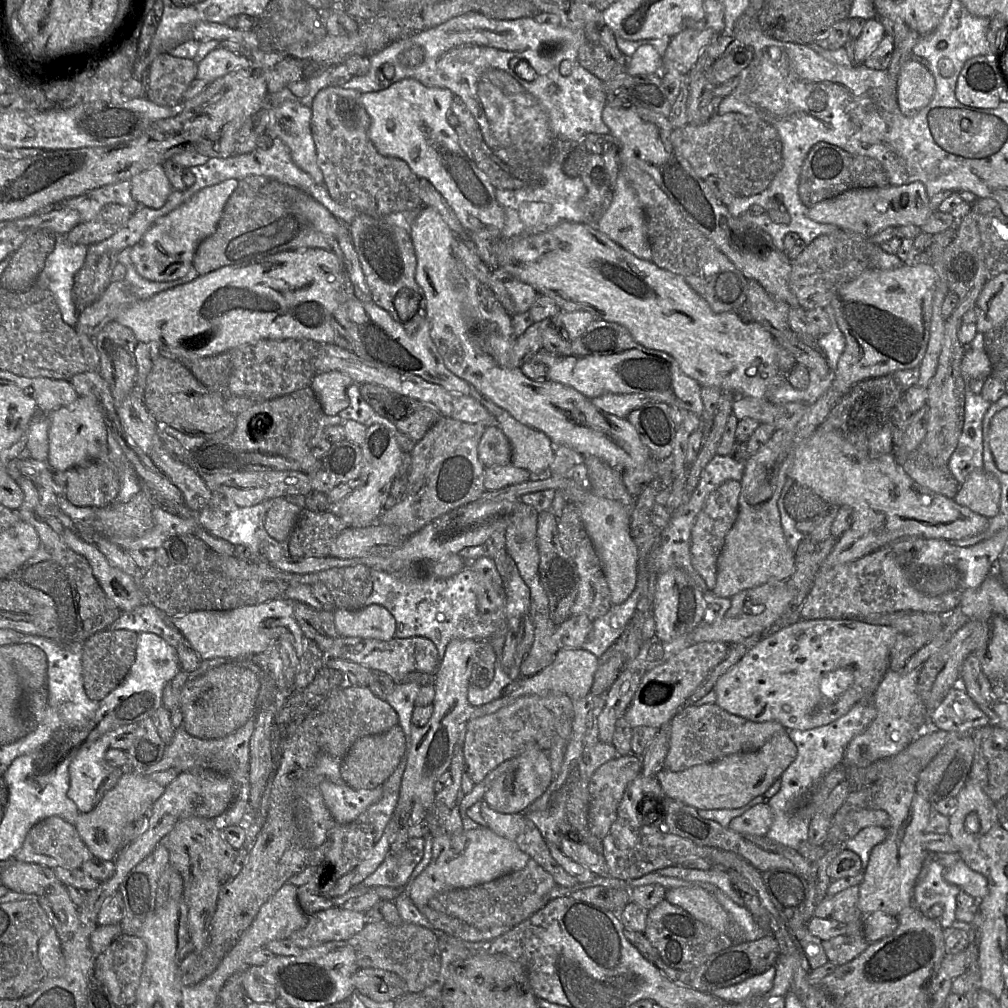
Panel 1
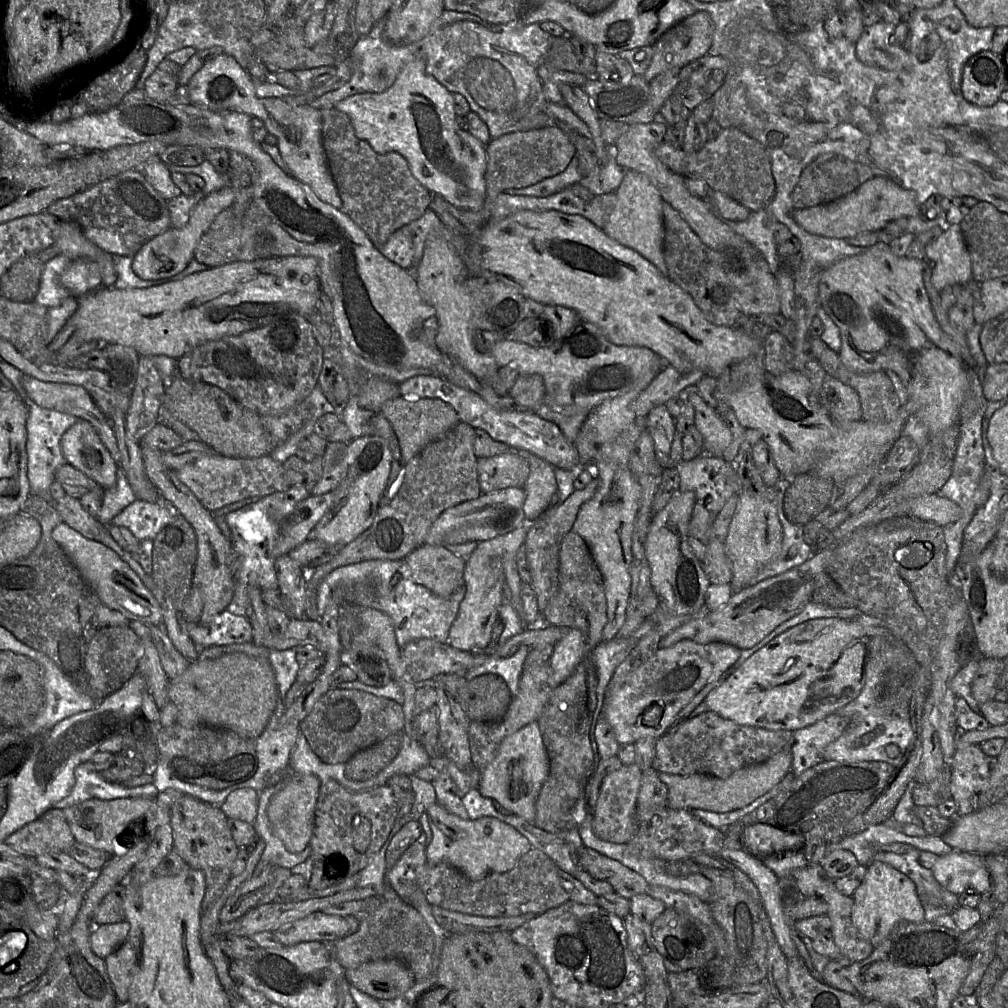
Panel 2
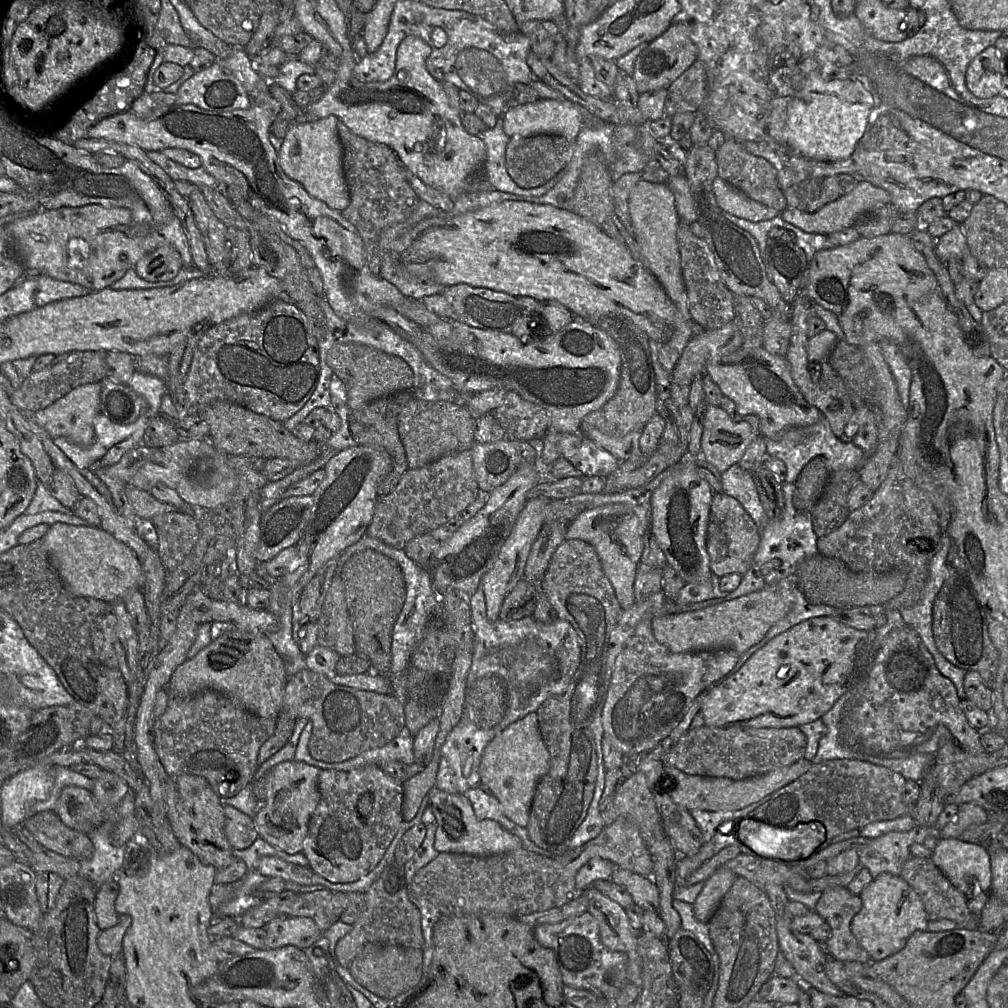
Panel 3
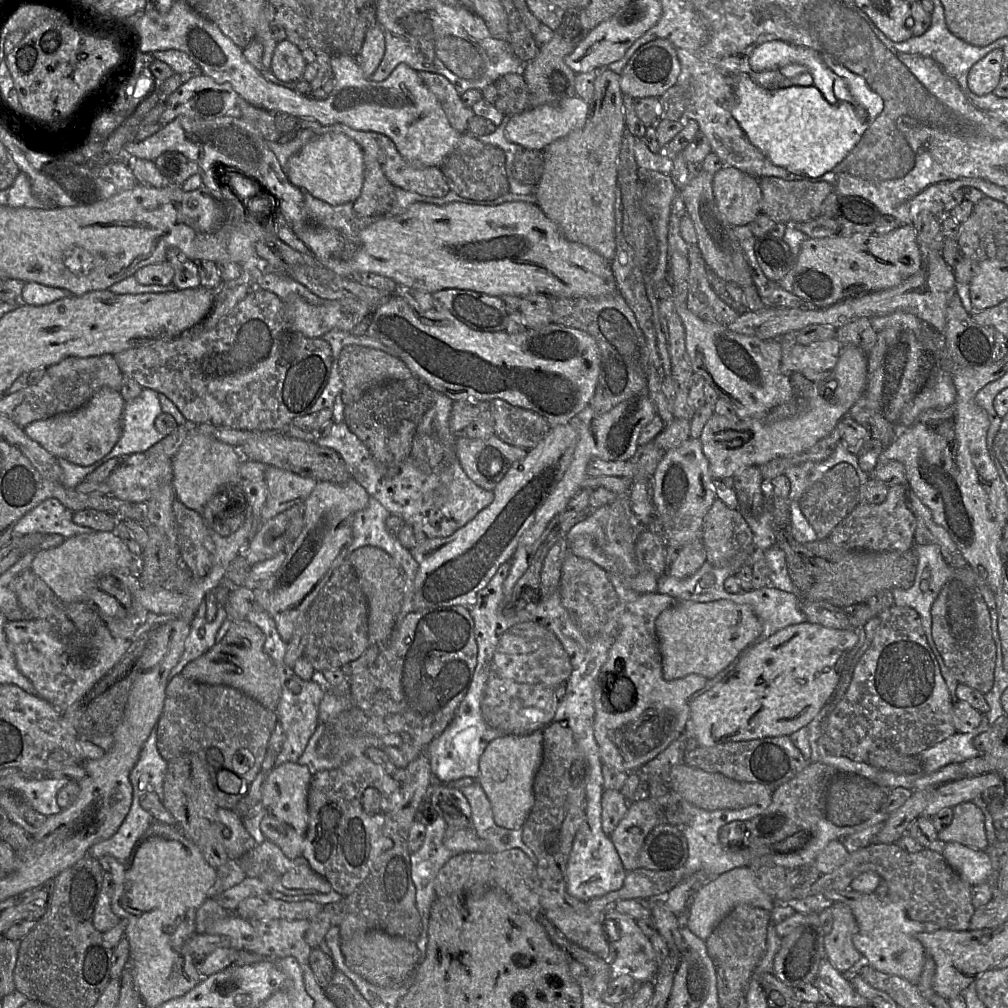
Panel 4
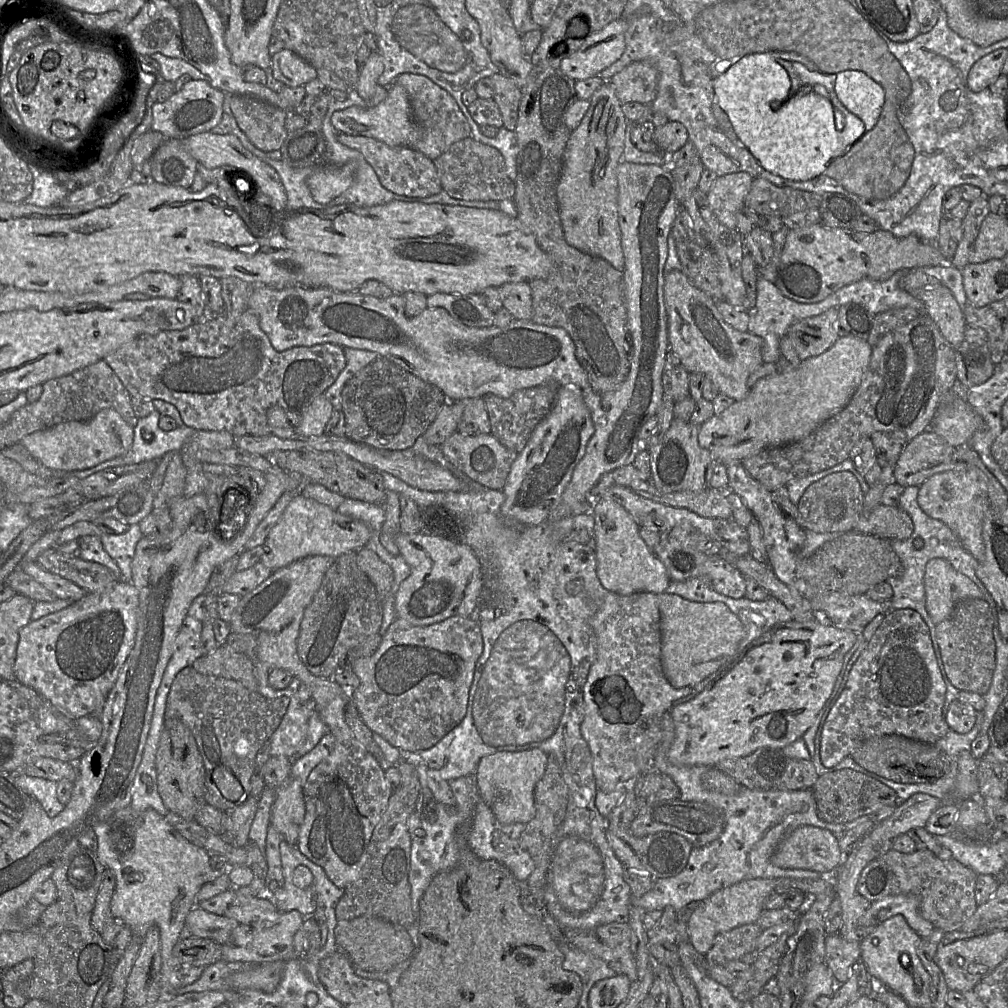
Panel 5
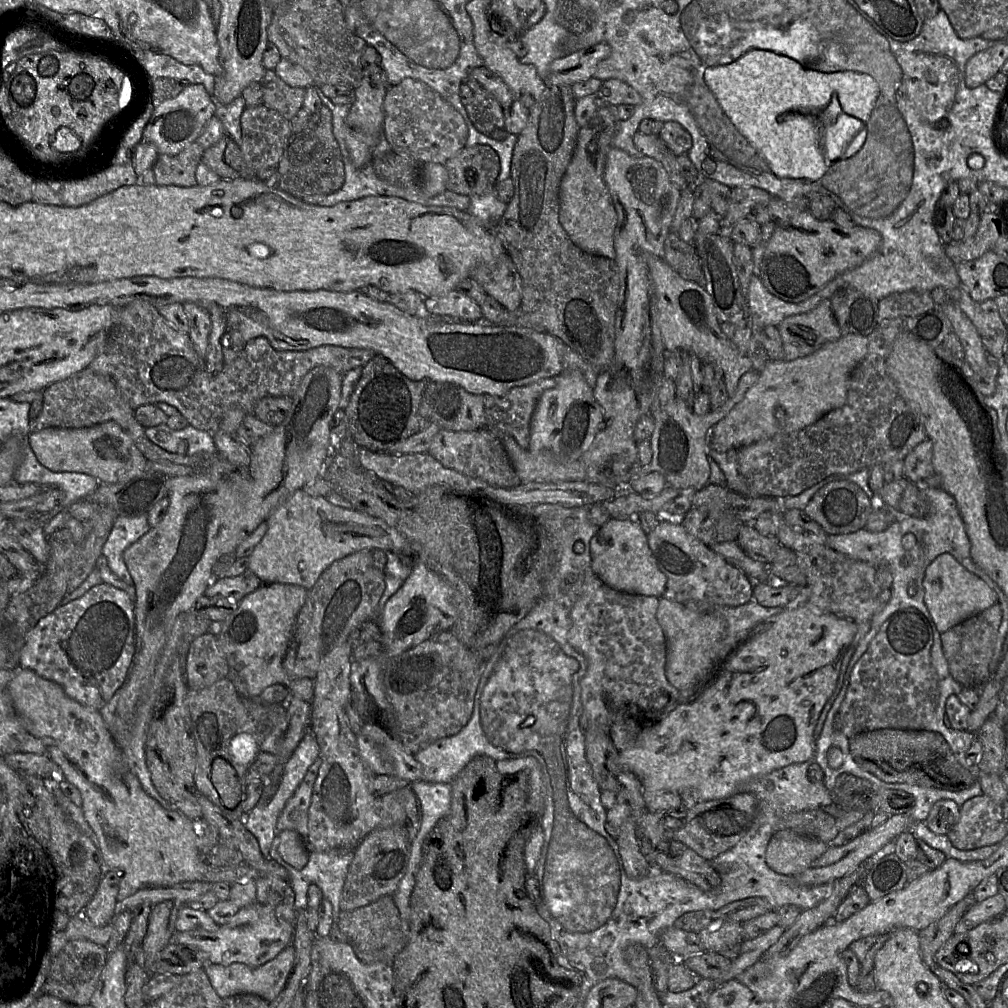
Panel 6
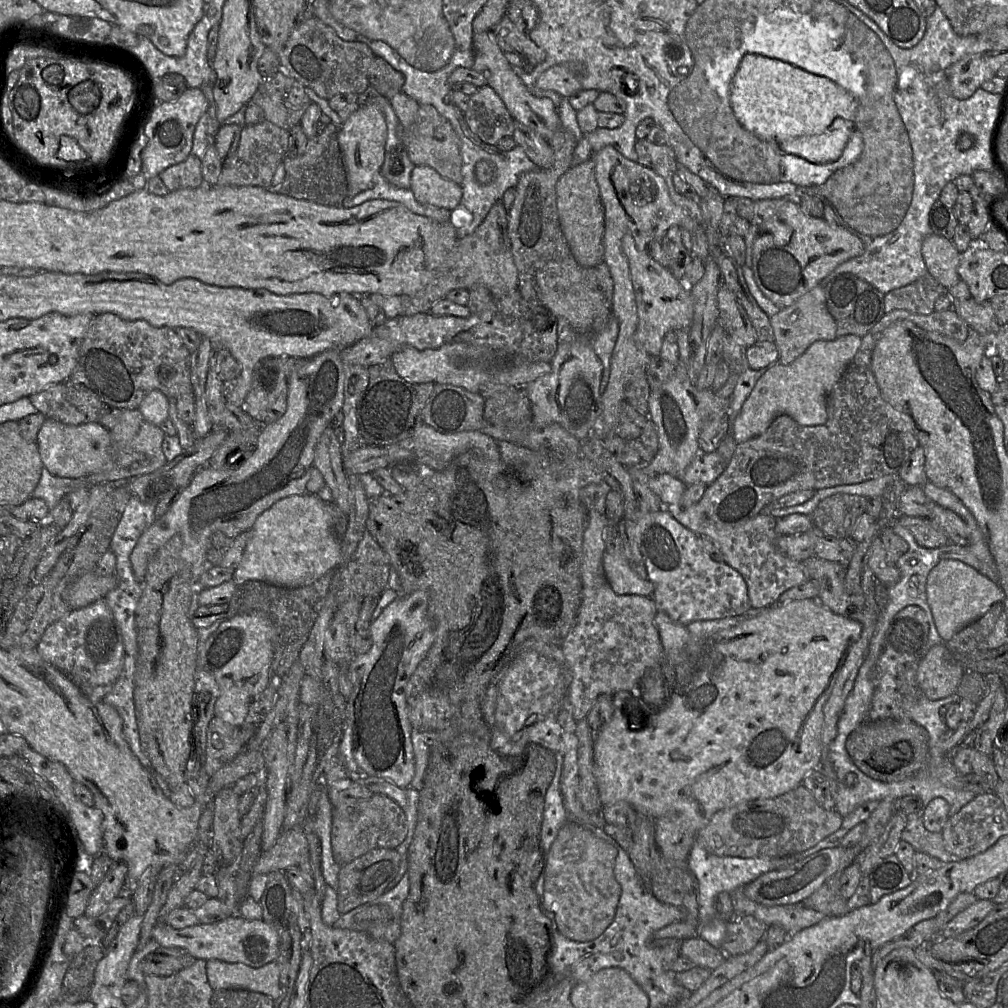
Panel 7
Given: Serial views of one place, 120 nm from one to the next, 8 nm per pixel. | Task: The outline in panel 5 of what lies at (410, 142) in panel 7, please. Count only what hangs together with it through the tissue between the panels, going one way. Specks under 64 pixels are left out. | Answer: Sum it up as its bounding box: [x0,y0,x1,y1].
[395,73,471,161]

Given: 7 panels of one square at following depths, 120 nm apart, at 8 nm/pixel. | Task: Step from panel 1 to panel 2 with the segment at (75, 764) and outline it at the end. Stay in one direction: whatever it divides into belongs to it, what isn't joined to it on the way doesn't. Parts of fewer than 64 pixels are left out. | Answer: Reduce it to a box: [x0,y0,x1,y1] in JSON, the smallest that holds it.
[52,762,158,810]

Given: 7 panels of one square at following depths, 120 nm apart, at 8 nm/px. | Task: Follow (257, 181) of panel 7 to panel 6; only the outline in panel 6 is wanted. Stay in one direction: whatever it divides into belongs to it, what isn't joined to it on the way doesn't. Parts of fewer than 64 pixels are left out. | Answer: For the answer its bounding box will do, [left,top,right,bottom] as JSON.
[239,104,292,177]

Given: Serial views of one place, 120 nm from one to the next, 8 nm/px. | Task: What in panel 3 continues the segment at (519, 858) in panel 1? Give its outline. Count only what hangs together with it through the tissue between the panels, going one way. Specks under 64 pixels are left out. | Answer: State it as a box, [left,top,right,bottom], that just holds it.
[429,789,522,856]

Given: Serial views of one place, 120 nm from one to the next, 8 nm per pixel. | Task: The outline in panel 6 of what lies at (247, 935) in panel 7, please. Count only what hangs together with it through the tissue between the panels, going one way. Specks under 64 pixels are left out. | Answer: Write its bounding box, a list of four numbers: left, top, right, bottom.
[171,902,294,967]

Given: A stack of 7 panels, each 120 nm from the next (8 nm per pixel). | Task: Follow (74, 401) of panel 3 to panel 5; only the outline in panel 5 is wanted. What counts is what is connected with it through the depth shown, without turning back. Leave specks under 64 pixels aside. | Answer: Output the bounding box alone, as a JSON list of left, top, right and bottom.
[20,408,134,470]

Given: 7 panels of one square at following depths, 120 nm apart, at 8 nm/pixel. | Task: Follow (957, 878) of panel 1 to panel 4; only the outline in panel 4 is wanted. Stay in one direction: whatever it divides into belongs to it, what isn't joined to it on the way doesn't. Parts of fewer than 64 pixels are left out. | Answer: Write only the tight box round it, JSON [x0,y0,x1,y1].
[942,842,991,886]

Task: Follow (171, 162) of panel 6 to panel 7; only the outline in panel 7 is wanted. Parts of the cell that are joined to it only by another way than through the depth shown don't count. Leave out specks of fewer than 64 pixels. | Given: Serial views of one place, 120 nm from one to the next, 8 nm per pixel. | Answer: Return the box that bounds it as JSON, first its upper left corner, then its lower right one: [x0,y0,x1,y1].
[158,154,207,191]

